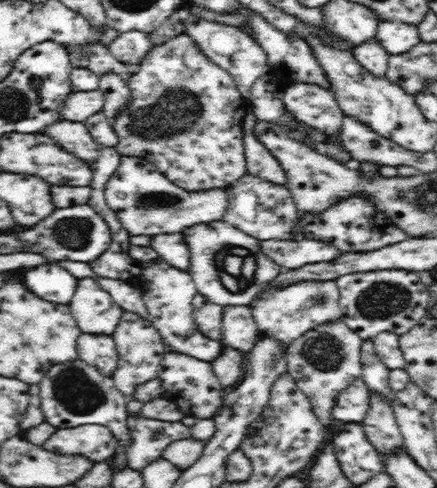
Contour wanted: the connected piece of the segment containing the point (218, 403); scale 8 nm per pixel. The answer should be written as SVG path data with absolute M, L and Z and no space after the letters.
M167 351L161 360L160 369L157 378L164 387L165 397L170 402L176 403L186 415L197 419L212 419L221 409L227 390L222 390L210 362L204 362L174 351Z

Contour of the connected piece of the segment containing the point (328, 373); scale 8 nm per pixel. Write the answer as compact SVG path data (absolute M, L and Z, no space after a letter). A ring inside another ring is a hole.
M336 319L315 326L287 345L288 374L296 381L298 388L304 391L316 416L326 426L336 426L336 421L330 416L330 408L334 406L336 397L352 381L362 378L362 343L362 338L348 328L343 319Z

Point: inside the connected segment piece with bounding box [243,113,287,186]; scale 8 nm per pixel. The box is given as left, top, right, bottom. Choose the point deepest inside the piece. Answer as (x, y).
(260, 162)

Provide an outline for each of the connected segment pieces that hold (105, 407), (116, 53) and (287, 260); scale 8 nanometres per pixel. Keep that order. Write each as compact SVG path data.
M79 358L53 364L49 369L43 380L37 384L41 396L40 409L44 413L45 422L57 429L76 428L84 424L100 424L110 428L118 441L118 450L110 459L112 469L119 471L128 467L125 450L132 438L127 423L130 416L126 409L131 402L116 388L114 380L103 376L96 367Z
M130 30L120 33L107 46L112 56L124 64L139 64L154 46L149 33Z
M299 238L296 241L260 241L261 251L285 270L292 270L305 264L326 262L341 255L335 246L322 241Z

